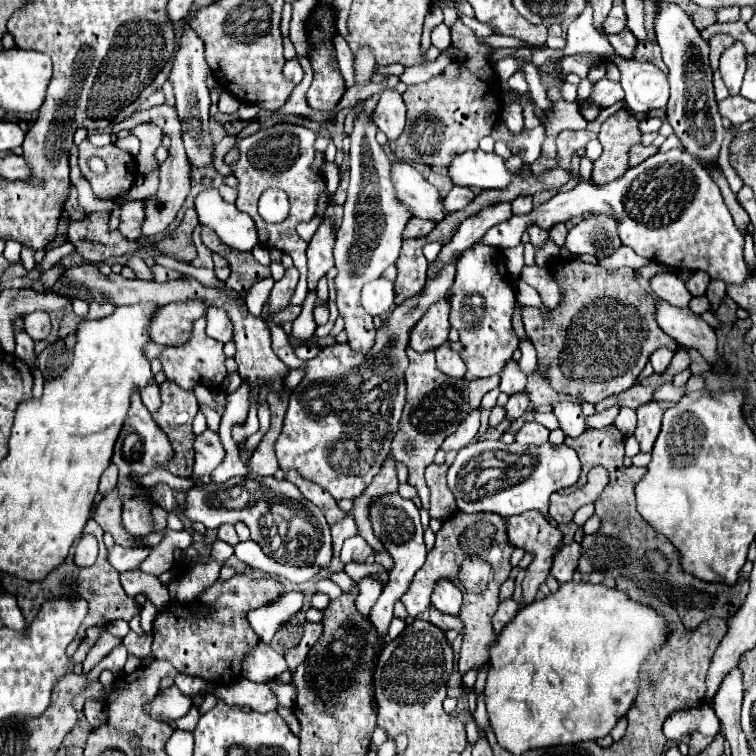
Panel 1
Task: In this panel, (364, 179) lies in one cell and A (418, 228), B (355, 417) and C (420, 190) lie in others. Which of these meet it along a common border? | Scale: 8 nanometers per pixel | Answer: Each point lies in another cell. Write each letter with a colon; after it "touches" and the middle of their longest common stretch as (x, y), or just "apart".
A: touches (404, 227)
B: touches (359, 351)
C: touches (396, 192)

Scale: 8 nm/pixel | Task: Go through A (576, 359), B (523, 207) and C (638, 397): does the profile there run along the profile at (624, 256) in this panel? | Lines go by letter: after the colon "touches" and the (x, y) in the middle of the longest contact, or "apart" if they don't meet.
A: touches (618, 268)
B: apart
C: apart

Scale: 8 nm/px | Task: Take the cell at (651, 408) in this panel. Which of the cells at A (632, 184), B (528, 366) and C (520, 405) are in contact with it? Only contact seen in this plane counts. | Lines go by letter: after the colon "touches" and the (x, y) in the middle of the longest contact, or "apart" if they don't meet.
A: apart
B: apart
C: apart

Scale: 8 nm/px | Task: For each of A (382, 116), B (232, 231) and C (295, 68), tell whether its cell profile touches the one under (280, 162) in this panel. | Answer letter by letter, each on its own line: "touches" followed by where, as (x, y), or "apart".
A: apart
B: touches (251, 218)
C: apart

